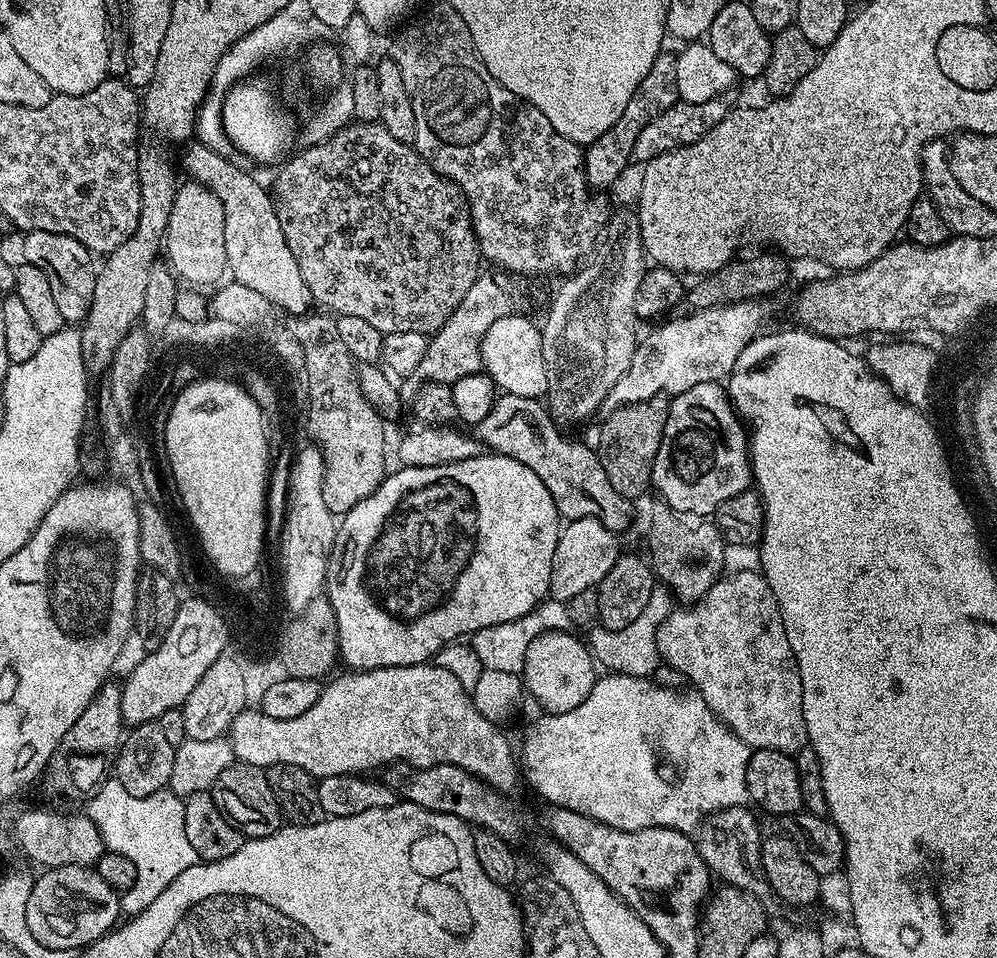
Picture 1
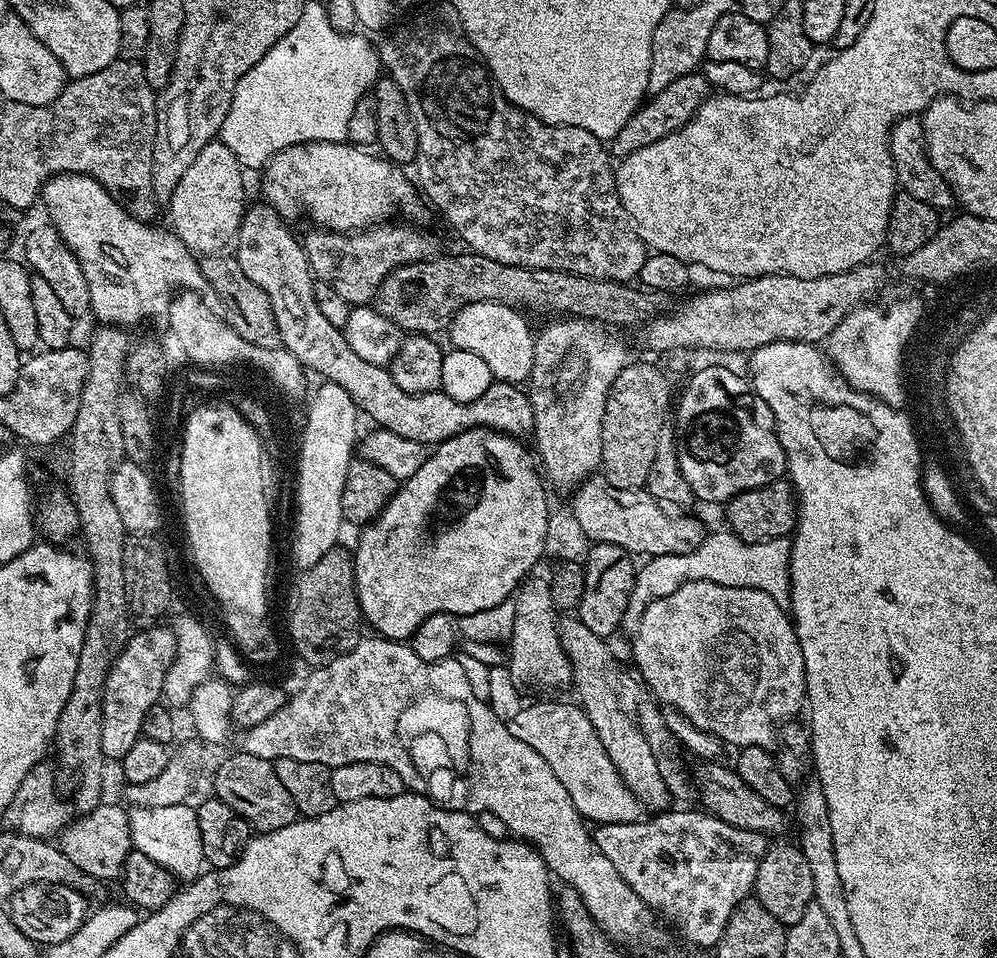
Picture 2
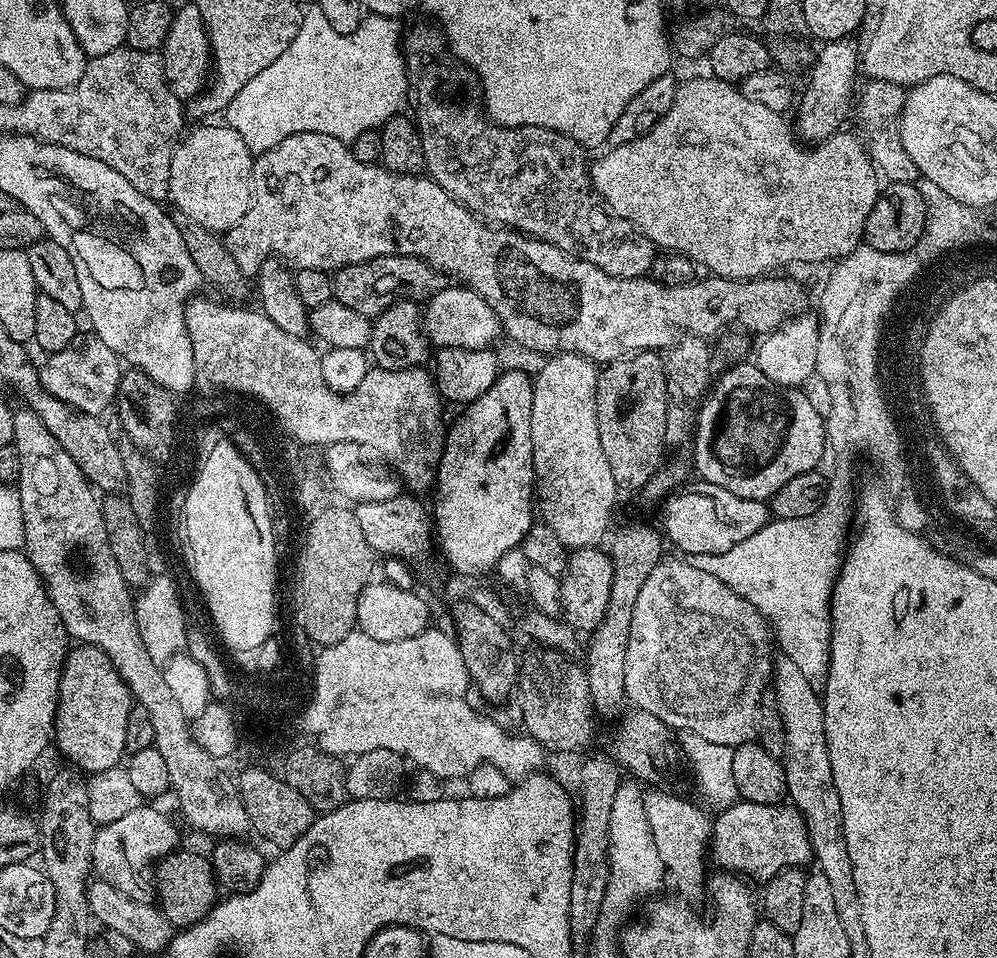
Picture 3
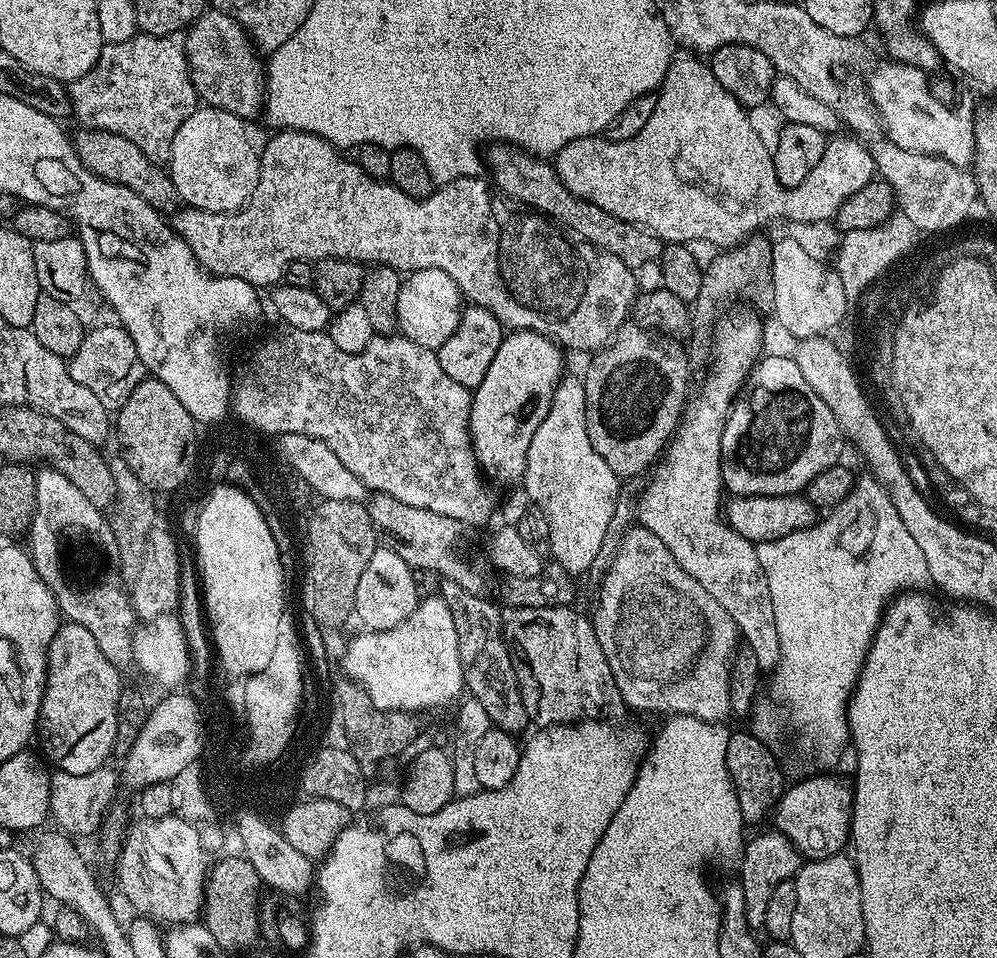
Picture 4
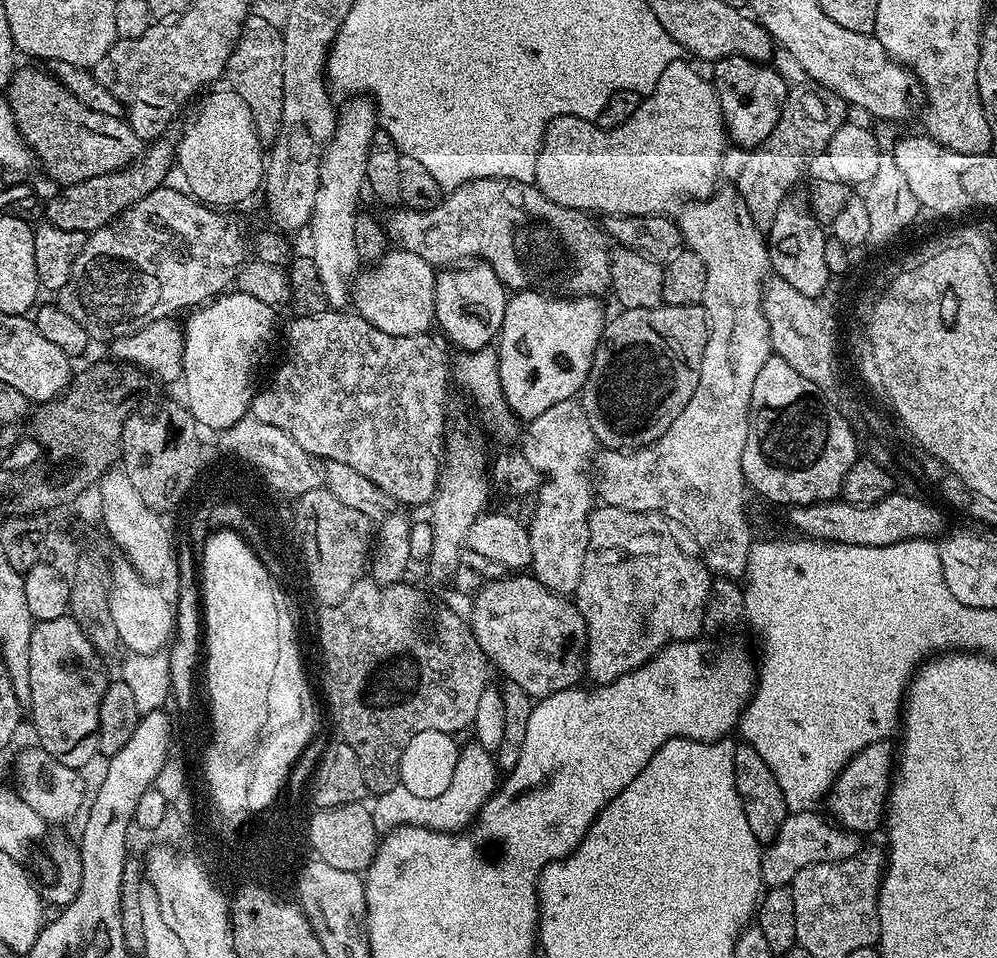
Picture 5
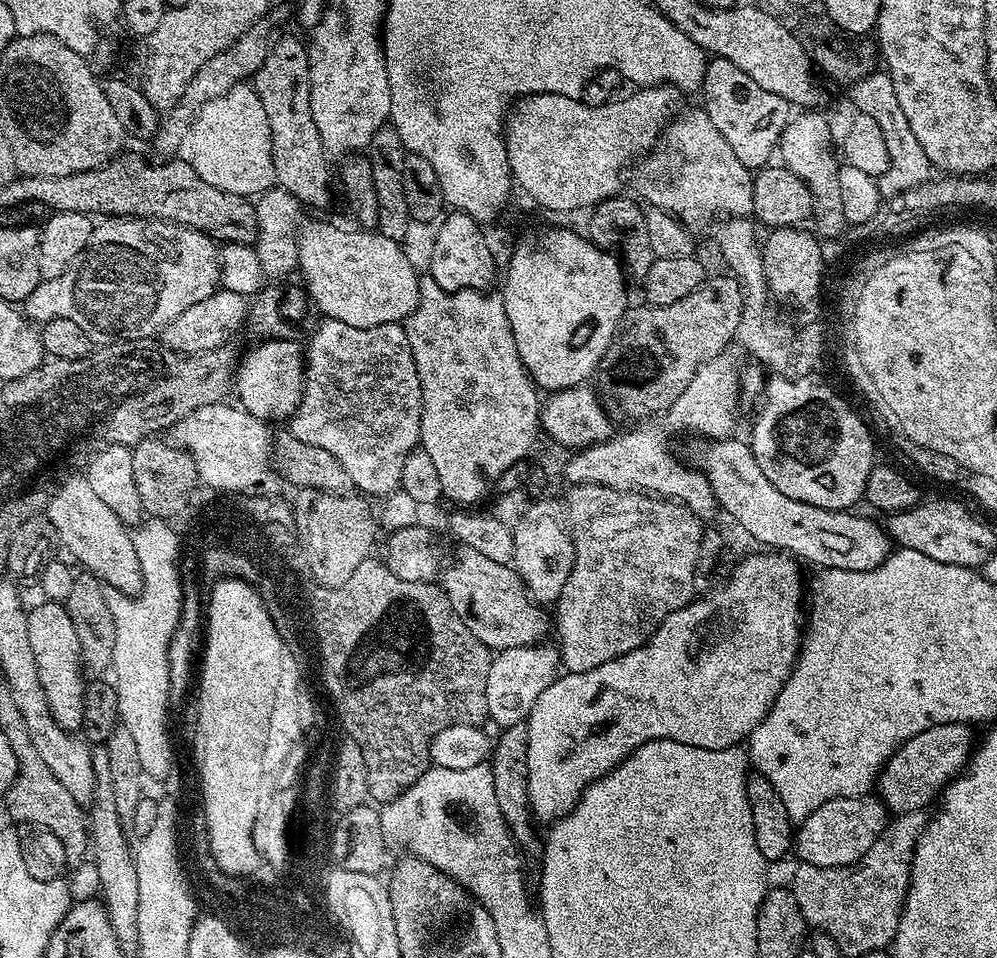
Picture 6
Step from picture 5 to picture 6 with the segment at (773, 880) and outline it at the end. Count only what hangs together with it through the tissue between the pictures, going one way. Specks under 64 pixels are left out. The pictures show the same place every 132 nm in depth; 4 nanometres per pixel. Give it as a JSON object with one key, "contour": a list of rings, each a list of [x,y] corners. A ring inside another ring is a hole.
{"contour":[[[876,794],[839,796],[830,802],[822,802],[822,806],[818,806],[818,810],[814,810],[814,814],[810,814],[804,820],[799,821],[798,827],[795,829],[794,856],[797,856],[795,859],[823,868],[849,867],[859,862],[866,854],[866,850],[870,850],[870,846],[874,846],[874,842],[878,842],[878,838],[886,830],[889,819],[888,808]]]}

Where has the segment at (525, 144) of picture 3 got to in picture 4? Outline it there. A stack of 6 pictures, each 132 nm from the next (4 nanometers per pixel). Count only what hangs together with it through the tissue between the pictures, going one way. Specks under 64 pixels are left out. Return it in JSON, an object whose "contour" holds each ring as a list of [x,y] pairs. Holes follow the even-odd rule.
{"contour":[[[496,142],[488,150],[486,168],[487,171],[488,168],[492,171],[491,183],[505,197],[528,205],[529,208],[547,216],[561,229],[567,230],[573,237],[581,236],[579,239],[583,243],[592,244],[597,250],[606,252],[609,256],[617,256],[633,270],[640,270],[643,264],[655,265],[659,261],[662,242],[654,233],[622,218],[614,218],[614,214],[606,214],[606,210],[570,194],[570,190],[566,190],[551,163],[531,156],[528,152],[521,152],[510,144]]]}

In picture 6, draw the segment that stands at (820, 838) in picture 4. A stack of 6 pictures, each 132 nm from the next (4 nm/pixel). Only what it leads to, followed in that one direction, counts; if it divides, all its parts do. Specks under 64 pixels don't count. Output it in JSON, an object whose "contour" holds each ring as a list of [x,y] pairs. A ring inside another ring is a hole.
{"contour":[[[943,724],[922,734],[914,734],[888,759],[878,777],[878,795],[889,813],[901,816],[907,812],[927,809],[927,804],[937,799],[944,789],[965,771],[974,751],[972,732],[968,724]]]}

